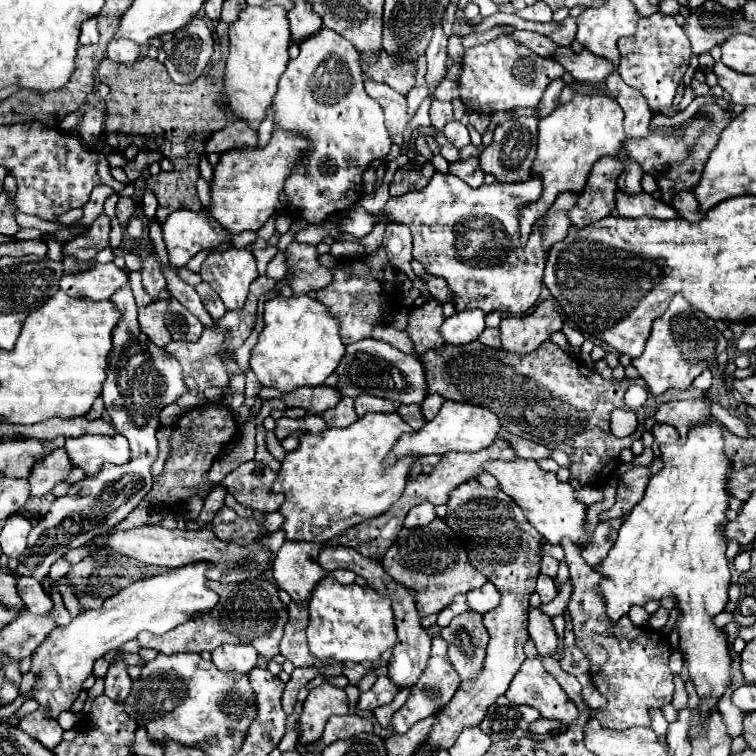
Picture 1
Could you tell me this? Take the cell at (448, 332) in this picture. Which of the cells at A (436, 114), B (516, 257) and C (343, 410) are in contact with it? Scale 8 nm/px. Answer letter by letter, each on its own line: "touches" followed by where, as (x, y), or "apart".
A: apart
B: touches (473, 309)
C: apart

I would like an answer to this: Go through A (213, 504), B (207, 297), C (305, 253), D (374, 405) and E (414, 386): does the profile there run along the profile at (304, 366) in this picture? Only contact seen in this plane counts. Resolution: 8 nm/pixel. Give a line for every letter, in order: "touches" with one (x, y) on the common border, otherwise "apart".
A: apart
B: apart
C: touches (299, 295)
D: apart
E: touches (341, 359)

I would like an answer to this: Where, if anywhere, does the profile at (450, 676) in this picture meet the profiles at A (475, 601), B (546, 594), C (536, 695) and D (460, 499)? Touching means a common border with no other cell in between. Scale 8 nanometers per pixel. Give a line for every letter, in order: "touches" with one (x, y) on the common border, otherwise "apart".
A: apart
B: apart
C: apart
D: touches (451, 699)

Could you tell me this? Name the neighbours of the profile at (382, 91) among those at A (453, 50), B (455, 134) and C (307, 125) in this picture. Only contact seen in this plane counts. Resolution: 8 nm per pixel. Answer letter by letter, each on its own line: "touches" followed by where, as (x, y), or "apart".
A: apart
B: apart
C: touches (380, 107)

